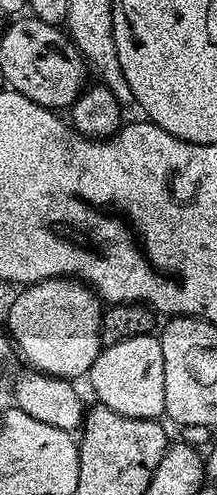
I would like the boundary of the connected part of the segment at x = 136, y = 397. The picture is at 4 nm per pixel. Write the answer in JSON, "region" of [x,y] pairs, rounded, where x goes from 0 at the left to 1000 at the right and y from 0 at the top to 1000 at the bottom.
{"region":[[[705,671],[664,677],[608,677],[608,685],[553,685],[553,693],[516,693],[456,705],[406,756],[415,786],[438,794],[447,816],[488,818],[553,840],[608,846],[728,846],[760,836],[756,814],[756,701],[742,687]]]}

